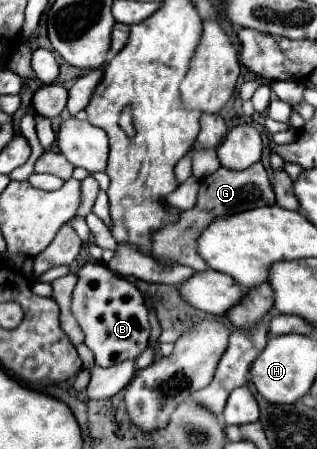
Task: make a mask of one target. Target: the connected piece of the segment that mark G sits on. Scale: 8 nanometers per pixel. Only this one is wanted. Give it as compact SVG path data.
M262 162L242 170L242 172L234 172L228 168L218 168L212 176L206 176L200 180L200 192L198 192L198 202L194 208L184 210L180 214L180 220L176 224L164 226L162 230L158 230L152 240L154 240L154 254L158 258L168 258L176 264L182 266L190 266L196 272L206 270L206 262L200 258L198 250L196 250L196 240L198 234L202 234L202 230L218 216L230 216L230 214L238 214L242 210L252 210L258 206L272 206L274 202L274 190L270 184L270 178L262 166Z

